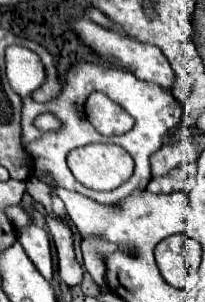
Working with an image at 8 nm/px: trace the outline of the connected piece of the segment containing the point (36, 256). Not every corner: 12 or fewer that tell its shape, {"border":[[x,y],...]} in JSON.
{"border":[[44,228],[18,230],[18,242],[52,282],[54,262],[50,236]]}

